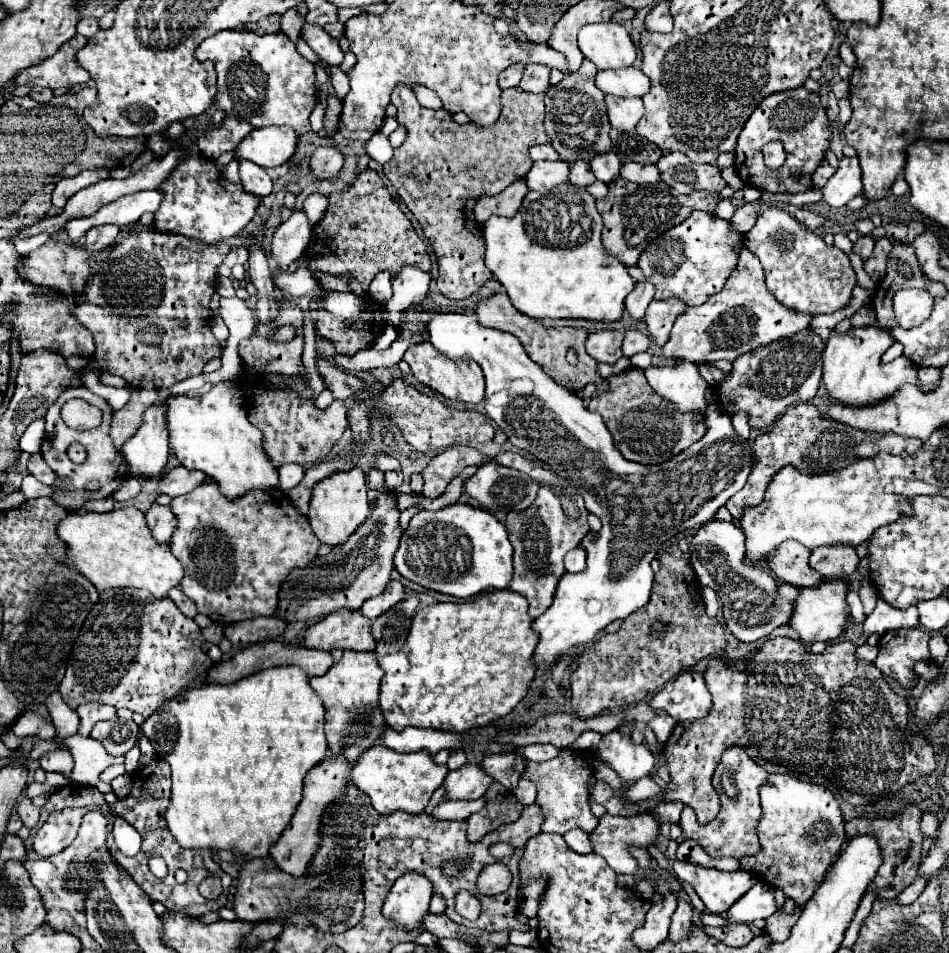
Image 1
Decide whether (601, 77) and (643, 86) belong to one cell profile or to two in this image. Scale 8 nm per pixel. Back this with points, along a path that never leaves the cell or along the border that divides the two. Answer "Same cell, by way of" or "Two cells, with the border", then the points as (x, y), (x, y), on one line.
Same cell, by way of (622, 82)

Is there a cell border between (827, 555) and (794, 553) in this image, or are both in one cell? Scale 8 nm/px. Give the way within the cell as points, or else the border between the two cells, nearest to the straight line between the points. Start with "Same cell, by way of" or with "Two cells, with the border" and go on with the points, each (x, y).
Two cells, with the border (812, 551), (812, 555), (809, 559), (809, 565), (814, 570), (816, 570), (818, 574), (821, 574), (823, 576), (823, 579)

